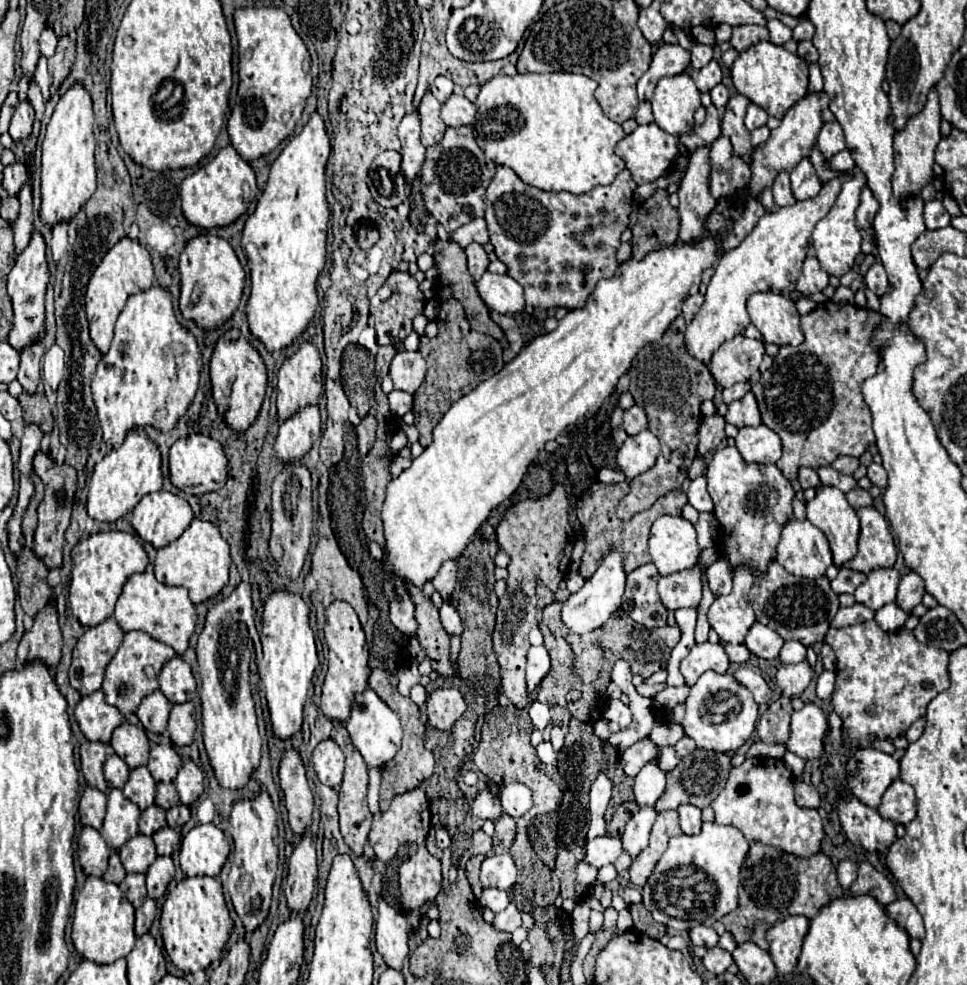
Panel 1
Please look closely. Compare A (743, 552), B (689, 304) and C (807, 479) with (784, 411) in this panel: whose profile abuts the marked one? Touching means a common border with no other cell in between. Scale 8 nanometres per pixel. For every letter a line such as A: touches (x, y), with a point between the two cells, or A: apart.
A: touches (782, 473)
B: apart
C: touches (802, 468)

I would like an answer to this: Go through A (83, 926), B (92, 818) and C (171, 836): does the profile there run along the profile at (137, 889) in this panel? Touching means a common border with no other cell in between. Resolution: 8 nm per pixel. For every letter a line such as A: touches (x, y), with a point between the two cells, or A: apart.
A: touches (126, 897)
B: apart
C: apart

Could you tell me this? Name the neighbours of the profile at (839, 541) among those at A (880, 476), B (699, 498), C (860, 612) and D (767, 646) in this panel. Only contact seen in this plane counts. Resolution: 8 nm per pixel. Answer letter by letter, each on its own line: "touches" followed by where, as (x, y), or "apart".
A: apart
B: apart
C: apart
D: apart

